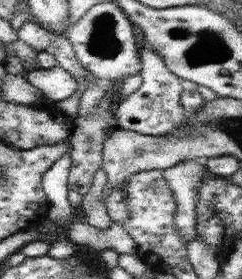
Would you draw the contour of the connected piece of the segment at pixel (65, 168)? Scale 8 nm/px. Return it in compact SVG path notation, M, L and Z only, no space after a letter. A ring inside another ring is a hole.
M62 154L42 176L42 190L46 194L46 200L50 202L48 210L48 220L58 222L60 226L66 226L68 222L74 220L76 210L70 206L66 200L66 190L68 190L68 174L72 166L72 156Z

